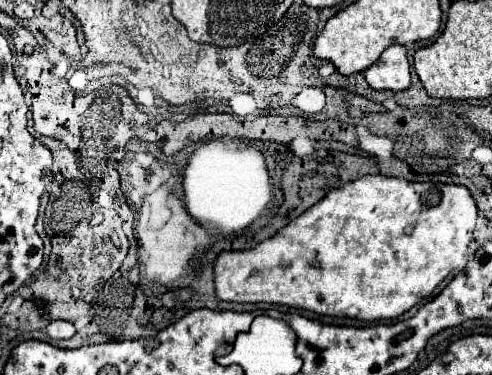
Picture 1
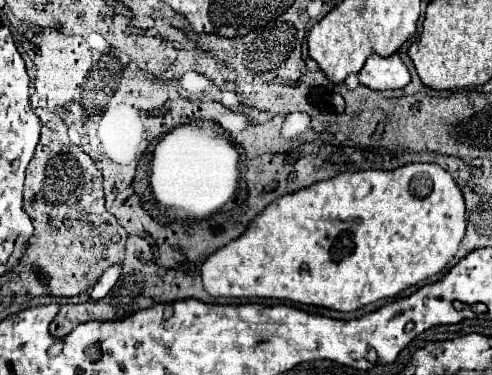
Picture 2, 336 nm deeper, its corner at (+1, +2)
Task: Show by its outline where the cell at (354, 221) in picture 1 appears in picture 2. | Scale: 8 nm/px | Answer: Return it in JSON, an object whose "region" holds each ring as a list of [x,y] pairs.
{"region":[[[411,163],[399,169],[393,169],[393,171],[369,169],[369,171],[359,171],[359,173],[337,175],[333,179],[327,179],[325,183],[315,183],[313,187],[307,187],[305,191],[295,191],[293,195],[287,195],[285,199],[277,199],[277,203],[271,203],[255,217],[255,221],[247,227],[247,231],[239,239],[227,243],[225,247],[209,255],[201,267],[201,275],[203,275],[205,291],[211,297],[241,297],[241,299],[243,297],[245,299],[267,297],[267,299],[287,299],[287,301],[295,301],[303,305],[327,307],[335,311],[355,311],[379,299],[393,299],[401,291],[439,275],[455,259],[463,235],[465,235],[465,199],[455,179],[445,169],[441,169],[439,165],[431,165],[431,163]]]}

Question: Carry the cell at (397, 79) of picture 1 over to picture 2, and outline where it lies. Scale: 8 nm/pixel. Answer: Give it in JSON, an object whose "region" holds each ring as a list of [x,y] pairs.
{"region":[[[397,53],[389,57],[371,55],[359,73],[359,81],[369,89],[401,89],[411,81],[411,75]]]}

